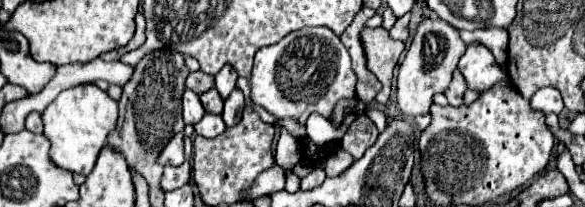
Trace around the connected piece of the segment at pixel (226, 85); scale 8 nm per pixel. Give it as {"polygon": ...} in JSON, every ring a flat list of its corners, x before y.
{"polygon":[[224,65,224,67,216,73,216,83,214,83,214,87,216,87,216,91,222,95,222,99,226,99,226,97,232,93,232,89,236,87,236,79,238,79,238,73,236,73,230,65]]}

